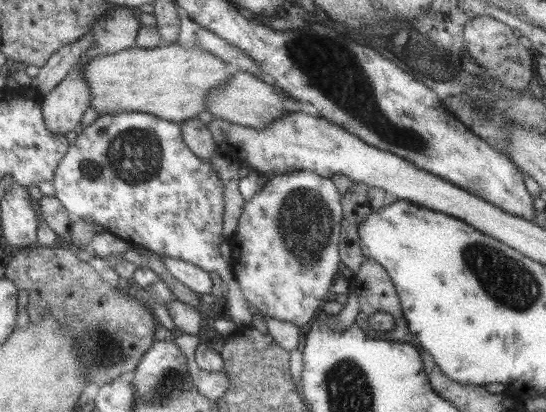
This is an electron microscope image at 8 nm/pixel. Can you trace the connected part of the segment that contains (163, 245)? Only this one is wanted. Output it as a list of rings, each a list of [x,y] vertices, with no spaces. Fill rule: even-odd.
[[[129,111],[119,112],[115,114],[102,114],[97,116],[95,120],[89,125],[82,127],[81,134],[70,136],[70,143],[61,157],[61,161],[54,171],[51,182],[53,183],[54,195],[53,197],[65,208],[68,213],[70,222],[75,219],[83,219],[85,221],[93,221],[107,233],[117,235],[117,238],[125,240],[131,245],[139,245],[146,248],[147,251],[153,252],[155,255],[163,255],[169,258],[180,258],[182,261],[193,264],[197,268],[201,268],[208,274],[211,272],[217,273],[221,278],[223,294],[226,294],[227,312],[236,326],[251,327],[251,313],[247,308],[245,298],[241,291],[239,291],[238,283],[235,281],[234,271],[232,270],[231,262],[226,262],[219,254],[219,245],[222,242],[221,231],[223,228],[222,215],[224,212],[224,196],[222,194],[222,182],[220,175],[212,168],[210,162],[202,162],[202,160],[195,154],[192,154],[187,146],[182,142],[182,135],[180,134],[179,123],[174,123],[164,118],[153,116],[143,112]]]

